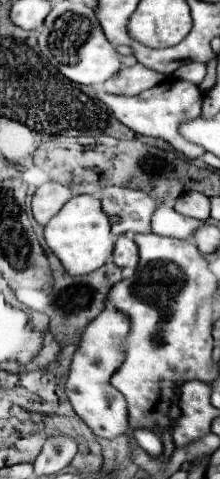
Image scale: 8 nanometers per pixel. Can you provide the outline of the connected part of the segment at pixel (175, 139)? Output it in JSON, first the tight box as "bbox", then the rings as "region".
{"bbox":[98,78,204,158],"region":[[[168,78],[166,82],[154,86],[152,90],[144,90],[144,94],[138,96],[114,96],[108,94],[104,90],[98,90],[98,98],[114,112],[114,116],[126,124],[130,130],[134,130],[136,134],[144,134],[144,136],[154,136],[154,138],[162,138],[168,144],[172,144],[178,152],[182,152],[186,158],[200,158],[204,154],[202,146],[196,146],[192,142],[188,142],[180,132],[180,124],[186,122],[188,118],[196,118],[200,114],[202,108],[202,94],[198,90],[196,84],[192,82],[180,82],[176,78]]]}

